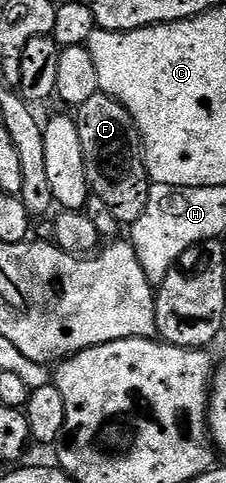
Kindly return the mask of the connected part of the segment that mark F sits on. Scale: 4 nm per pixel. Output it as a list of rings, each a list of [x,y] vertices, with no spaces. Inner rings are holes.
[[[99,93],[76,108],[75,122],[79,141],[83,145],[83,161],[90,192],[103,199],[121,225],[133,224],[143,209],[147,209],[151,180],[149,170],[145,167],[141,135],[131,113],[127,113],[119,100]]]

